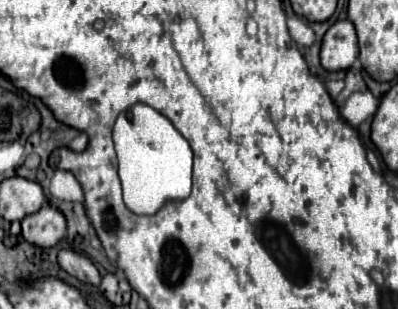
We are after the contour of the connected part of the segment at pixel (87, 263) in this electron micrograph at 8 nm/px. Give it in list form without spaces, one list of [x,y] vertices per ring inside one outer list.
[[[62,249],[62,251],[58,253],[58,263],[60,263],[60,267],[62,267],[68,275],[76,277],[78,281],[90,283],[92,287],[100,287],[102,277],[100,277],[98,269],[94,267],[94,263],[92,263],[88,257],[78,255],[78,253],[74,253],[74,251]]]

